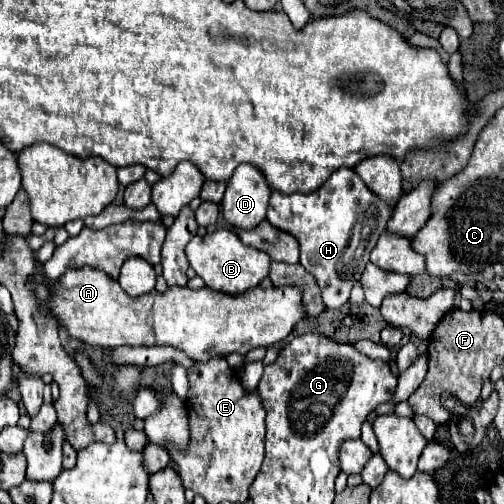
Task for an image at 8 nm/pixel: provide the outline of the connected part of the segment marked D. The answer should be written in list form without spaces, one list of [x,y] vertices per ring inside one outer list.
[[[240,164],[222,198],[222,216],[234,230],[254,230],[266,216],[270,188],[250,164]]]

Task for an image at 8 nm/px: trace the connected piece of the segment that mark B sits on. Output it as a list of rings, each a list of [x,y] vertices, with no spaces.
[[[220,228],[206,236],[194,236],[186,246],[186,256],[192,270],[204,280],[204,284],[210,290],[232,294],[232,296],[242,294],[258,286],[264,278],[268,278],[270,262],[272,262],[270,256],[266,256],[266,252],[246,246],[234,230],[226,230],[226,228]]]

